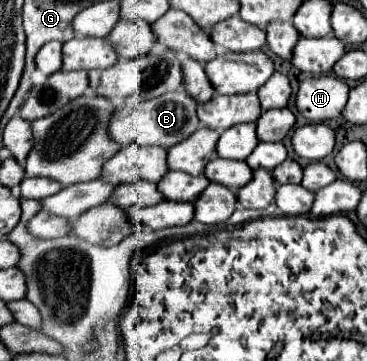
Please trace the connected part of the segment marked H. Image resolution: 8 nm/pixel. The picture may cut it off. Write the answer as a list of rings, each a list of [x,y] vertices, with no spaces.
[[[335,74],[311,76],[301,82],[297,92],[297,110],[311,122],[323,122],[341,116],[347,104],[349,84]]]

